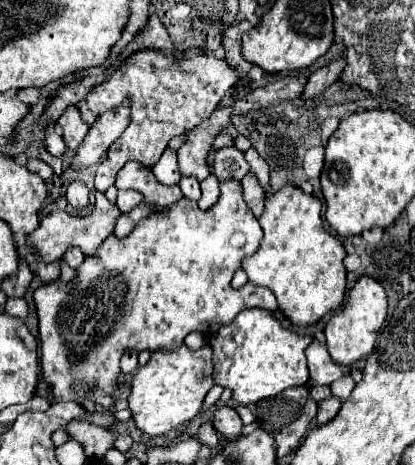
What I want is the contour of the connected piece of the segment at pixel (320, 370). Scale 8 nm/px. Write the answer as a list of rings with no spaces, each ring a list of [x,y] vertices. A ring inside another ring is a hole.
[[[314,341],[306,349],[306,357],[308,357],[308,371],[312,385],[332,385],[342,377],[350,377],[350,371],[338,363],[334,365],[326,347],[318,341]]]

